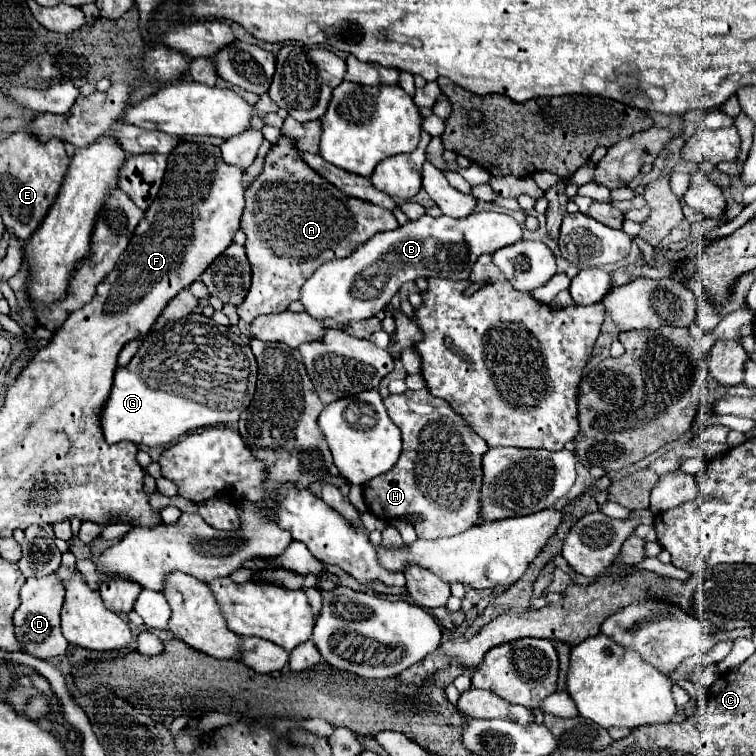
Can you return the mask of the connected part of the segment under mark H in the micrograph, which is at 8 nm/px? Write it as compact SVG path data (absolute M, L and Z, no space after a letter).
M426 388L414 392L406 390L404 394L390 394L384 398L384 406L388 410L388 416L392 422L402 430L402 454L396 466L390 472L384 472L376 478L372 478L364 486L364 500L368 504L368 510L384 520L402 518L408 520L418 538L434 540L442 538L444 534L460 534L468 530L470 526L476 526L482 522L478 514L478 492L482 486L482 456L488 450L488 444L450 408L450 404L442 398L432 396Z

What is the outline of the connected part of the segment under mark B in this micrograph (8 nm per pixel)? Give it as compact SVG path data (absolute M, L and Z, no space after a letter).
M472 212L466 218L422 216L408 220L390 232L378 232L360 244L350 256L322 264L302 288L302 304L312 318L332 318L338 324L372 318L380 312L404 282L420 276L464 280L482 254L492 254L522 240L522 226L508 214Z

